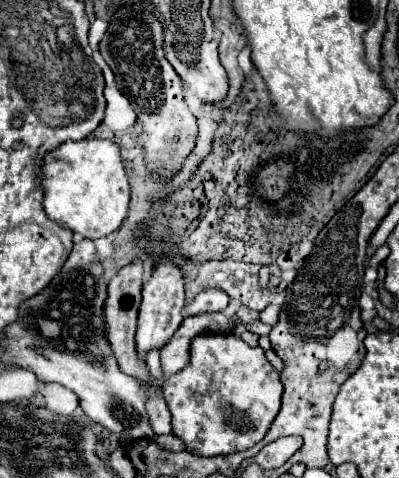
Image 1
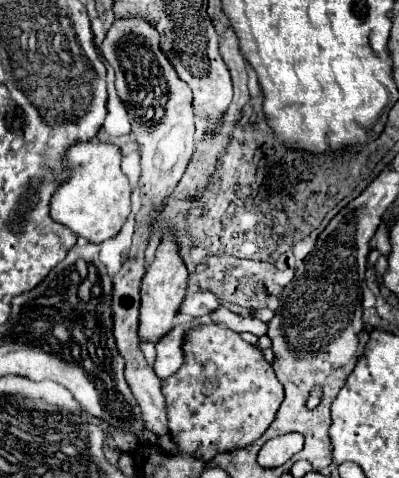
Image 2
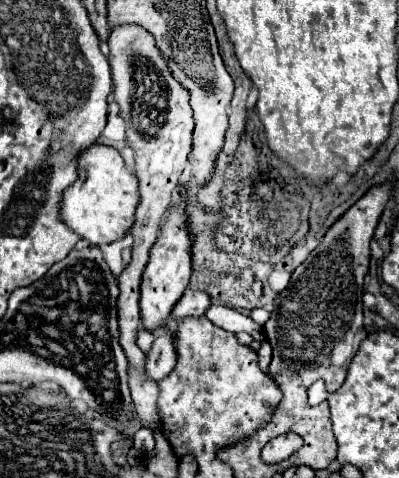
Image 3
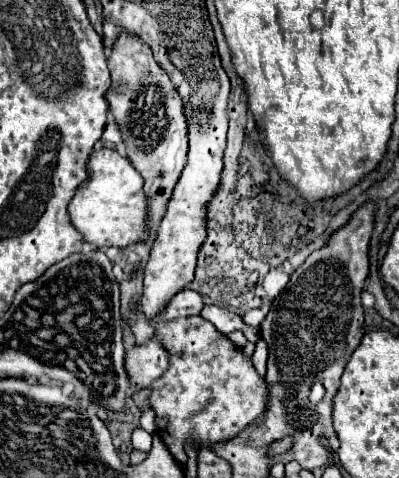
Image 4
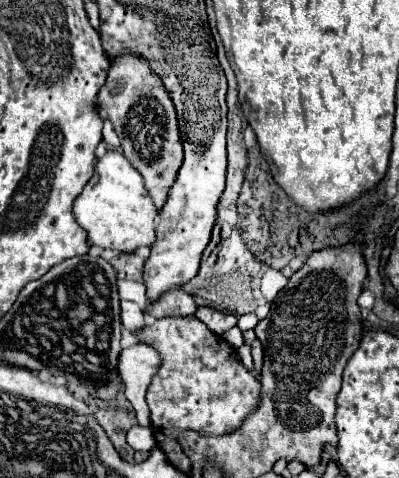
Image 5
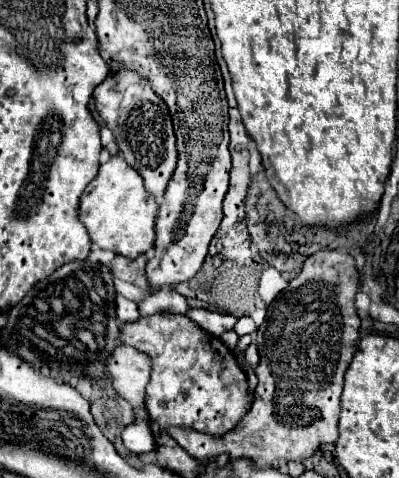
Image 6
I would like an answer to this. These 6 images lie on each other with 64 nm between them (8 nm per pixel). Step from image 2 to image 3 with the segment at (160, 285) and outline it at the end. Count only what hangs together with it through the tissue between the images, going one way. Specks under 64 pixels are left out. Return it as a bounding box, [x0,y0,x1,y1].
[140,198,192,330]

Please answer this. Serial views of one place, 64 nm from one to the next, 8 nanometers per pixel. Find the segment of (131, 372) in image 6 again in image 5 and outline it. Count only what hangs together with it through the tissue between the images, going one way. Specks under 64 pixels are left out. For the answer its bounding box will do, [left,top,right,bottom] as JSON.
[118,344,160,426]

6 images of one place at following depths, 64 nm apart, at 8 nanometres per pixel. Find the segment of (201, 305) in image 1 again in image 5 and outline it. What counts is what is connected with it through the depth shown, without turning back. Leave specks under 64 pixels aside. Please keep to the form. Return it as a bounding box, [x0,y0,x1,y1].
[144,290,196,318]

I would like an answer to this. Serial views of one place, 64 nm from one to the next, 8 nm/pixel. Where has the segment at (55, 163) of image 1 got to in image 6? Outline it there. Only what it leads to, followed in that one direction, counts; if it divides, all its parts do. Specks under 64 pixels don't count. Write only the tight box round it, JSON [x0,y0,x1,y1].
[80,156,158,258]

